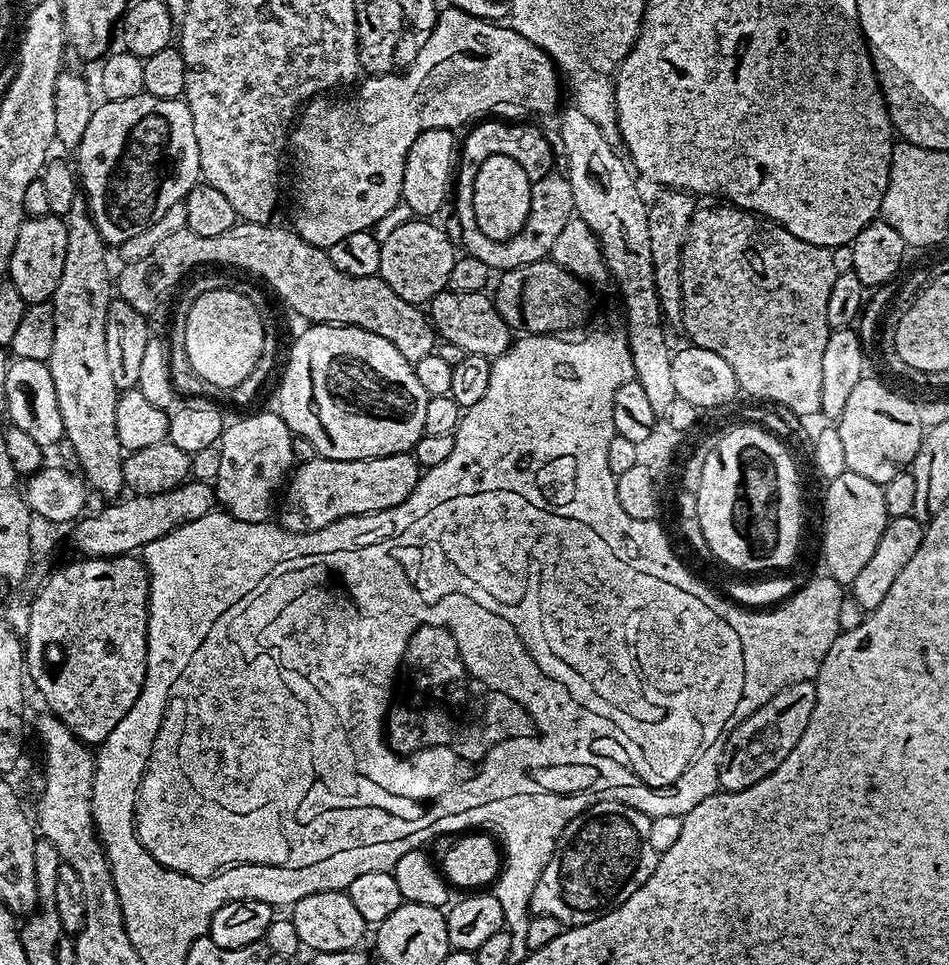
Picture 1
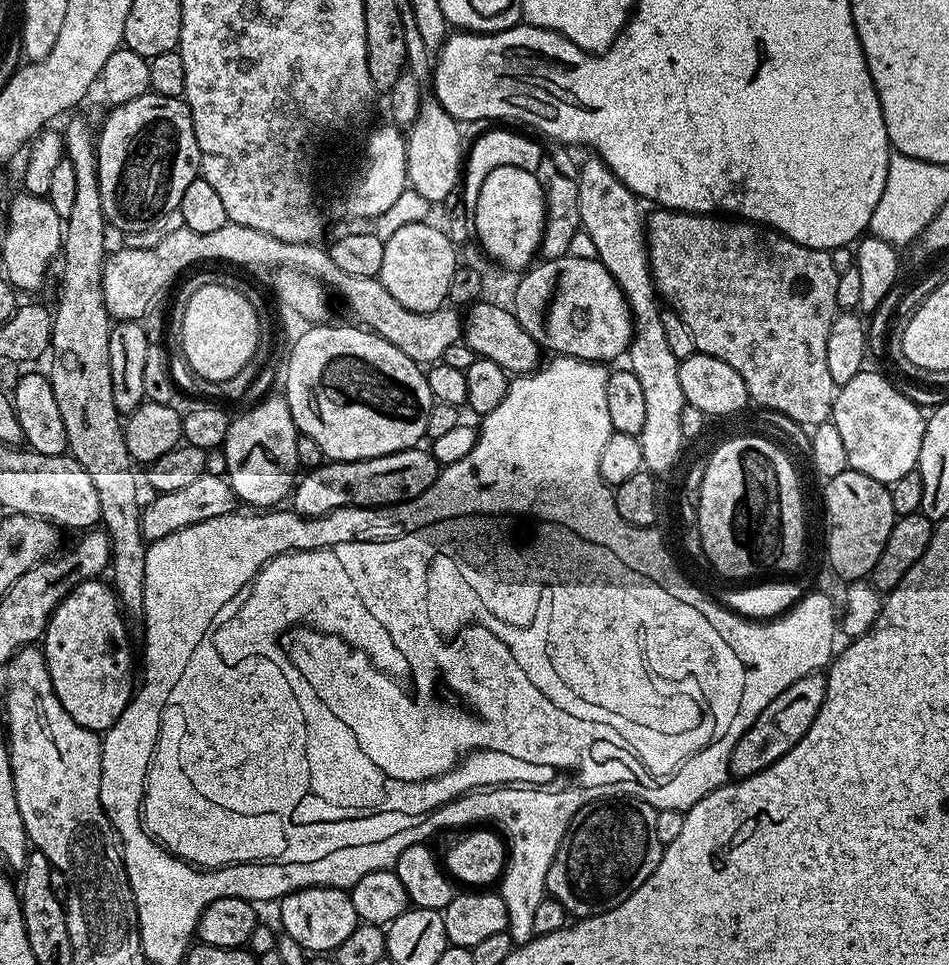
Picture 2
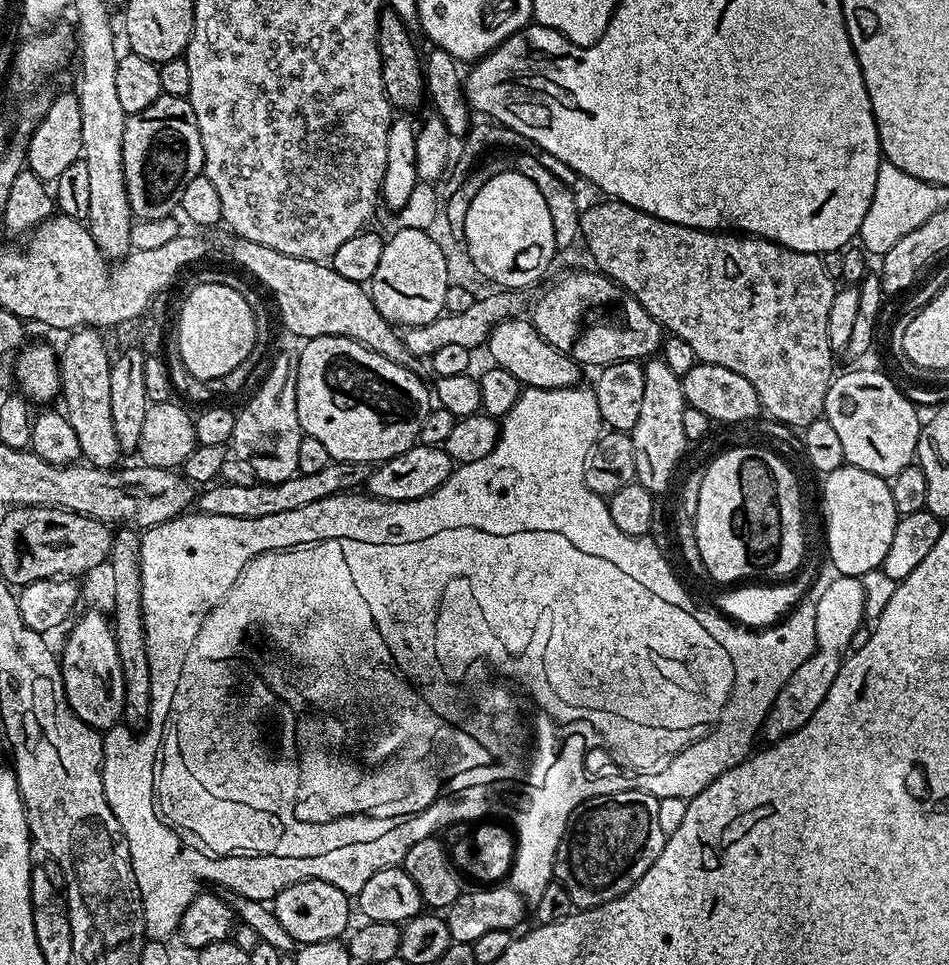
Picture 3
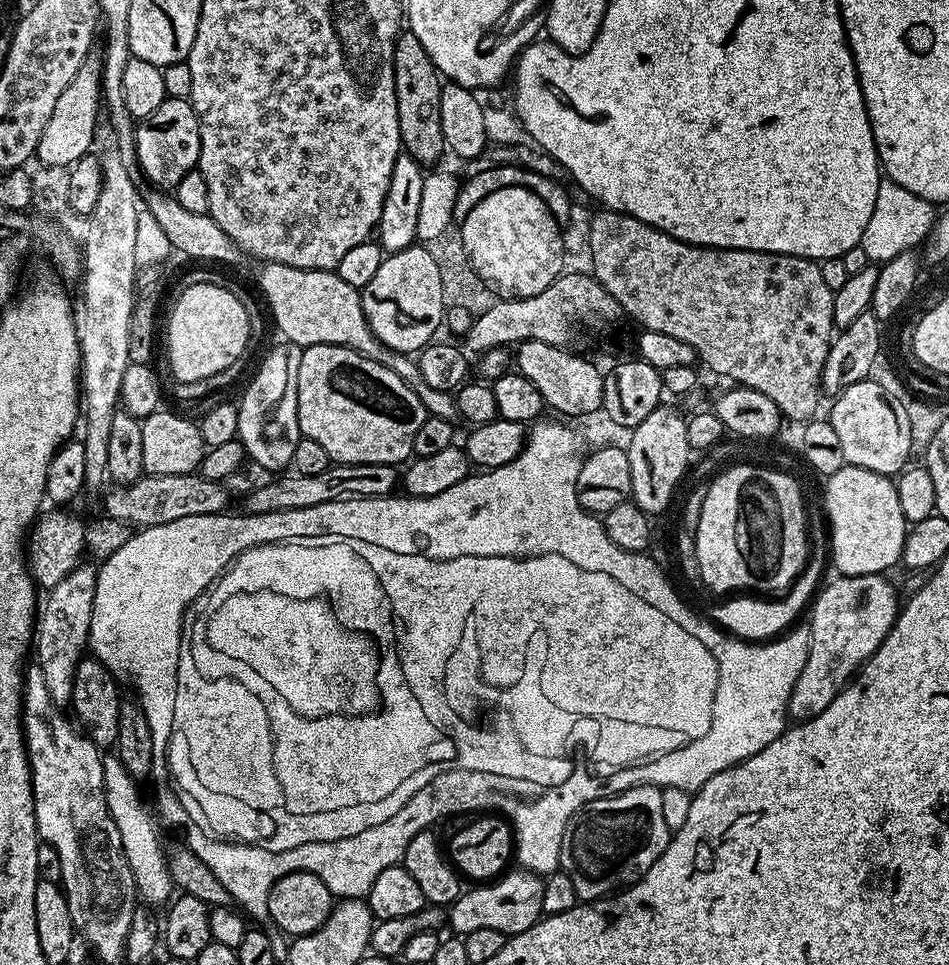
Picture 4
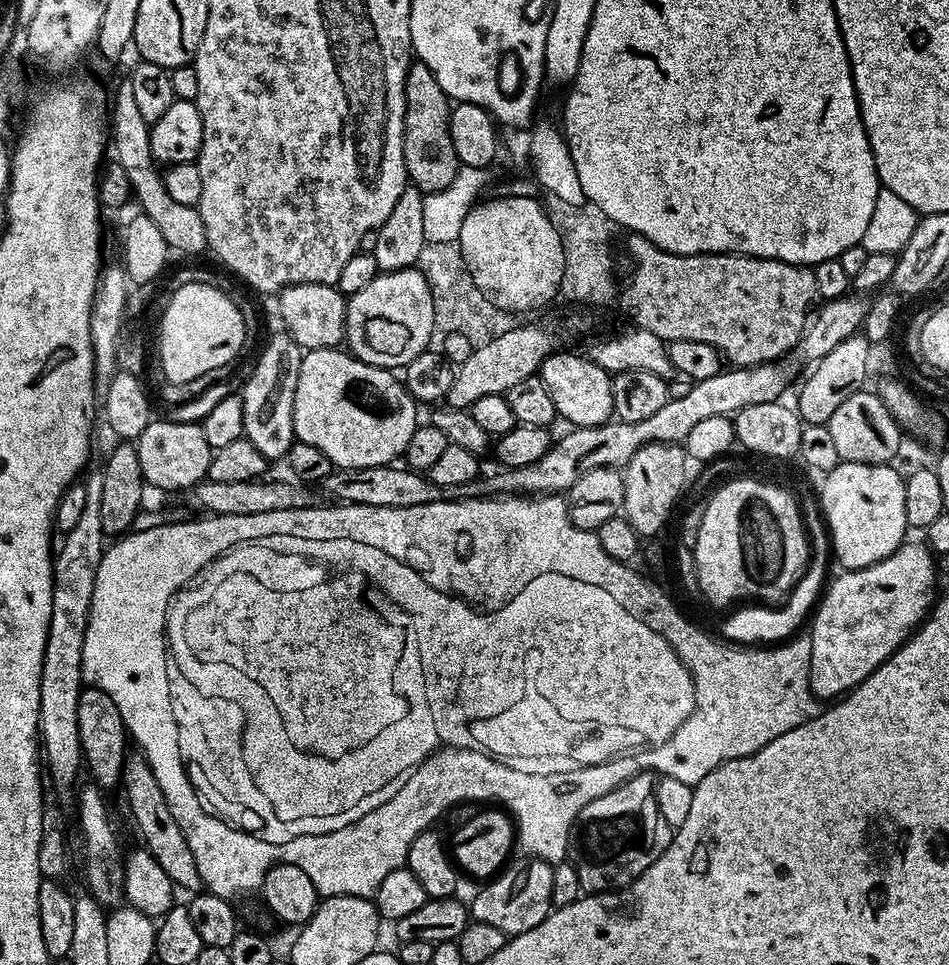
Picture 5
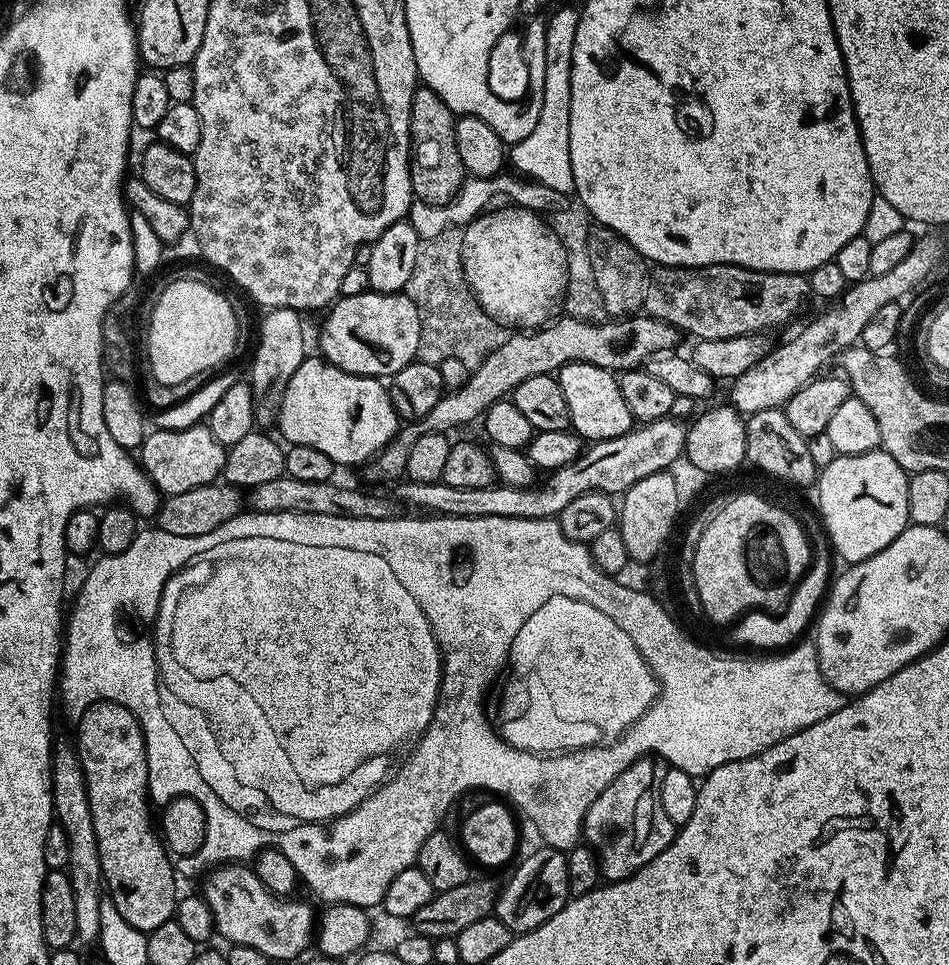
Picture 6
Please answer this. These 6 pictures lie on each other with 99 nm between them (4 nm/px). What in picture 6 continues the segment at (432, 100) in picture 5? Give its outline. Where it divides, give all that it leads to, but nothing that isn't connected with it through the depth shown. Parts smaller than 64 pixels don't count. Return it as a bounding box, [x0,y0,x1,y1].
[410,87,466,205]

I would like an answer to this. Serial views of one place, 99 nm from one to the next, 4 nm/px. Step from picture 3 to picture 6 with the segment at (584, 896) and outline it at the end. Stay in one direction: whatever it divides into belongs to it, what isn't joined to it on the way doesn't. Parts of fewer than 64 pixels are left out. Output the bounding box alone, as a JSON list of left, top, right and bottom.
[582,754,678,881]

